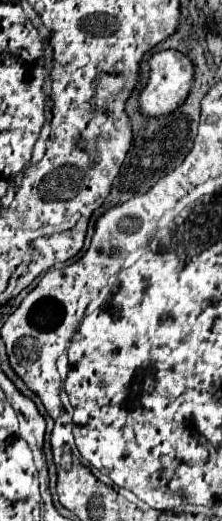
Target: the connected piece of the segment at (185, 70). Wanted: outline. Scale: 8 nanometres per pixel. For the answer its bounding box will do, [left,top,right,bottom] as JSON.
[138,49,194,117]

